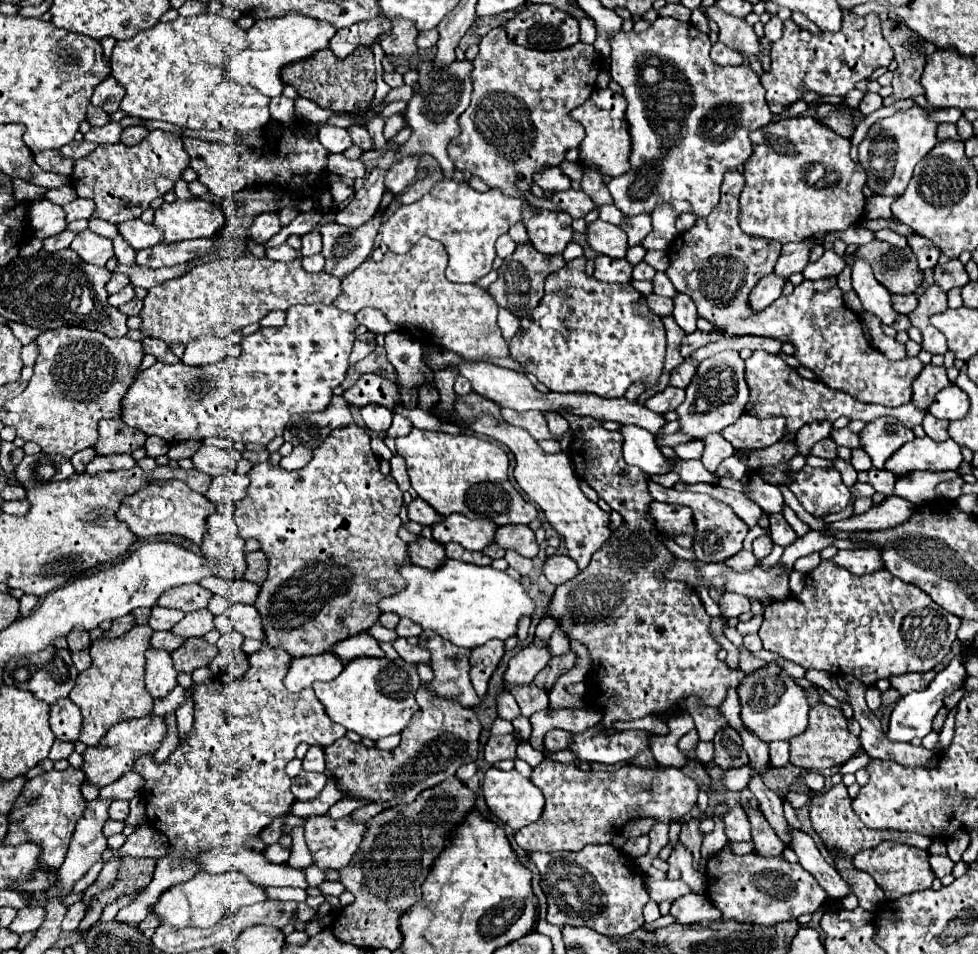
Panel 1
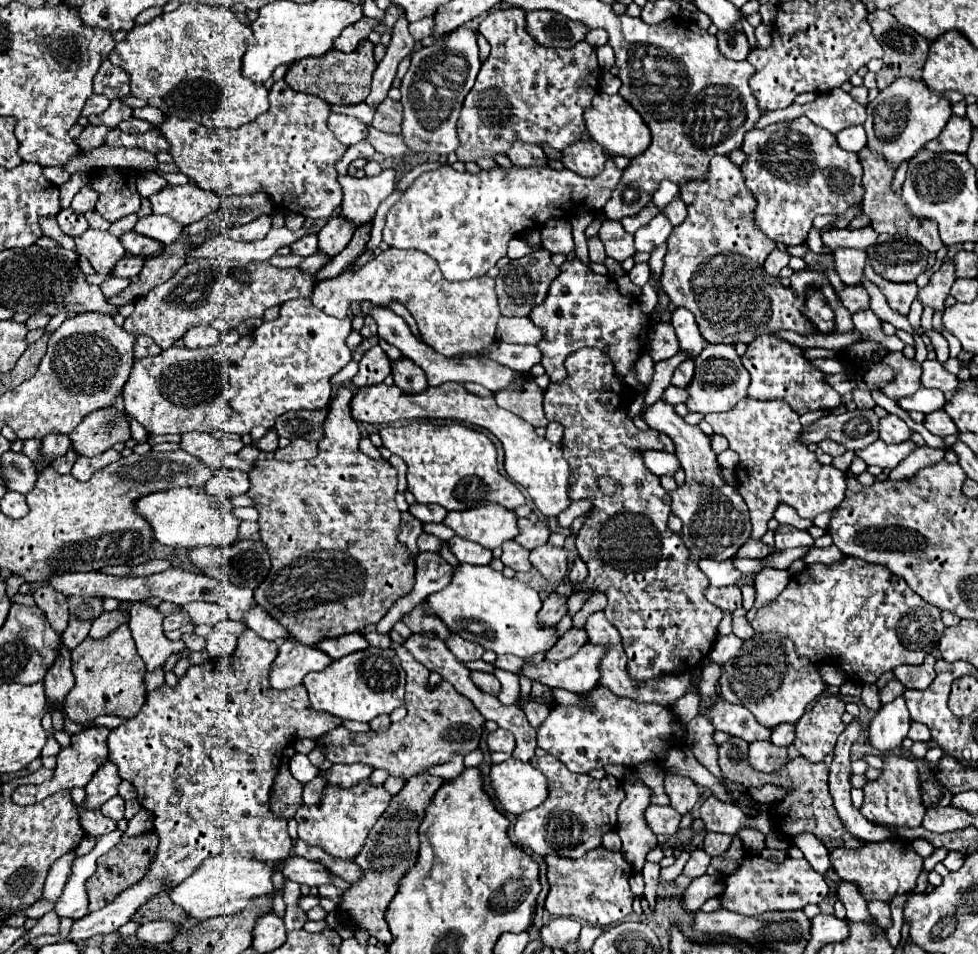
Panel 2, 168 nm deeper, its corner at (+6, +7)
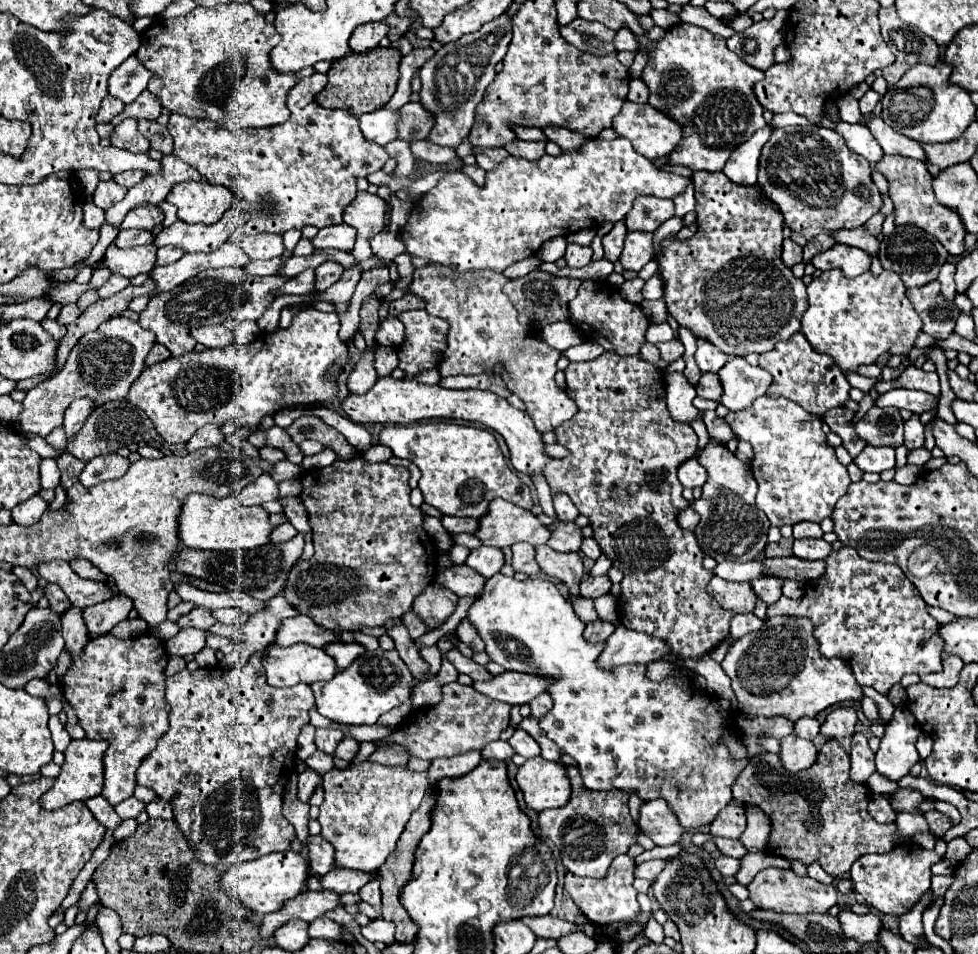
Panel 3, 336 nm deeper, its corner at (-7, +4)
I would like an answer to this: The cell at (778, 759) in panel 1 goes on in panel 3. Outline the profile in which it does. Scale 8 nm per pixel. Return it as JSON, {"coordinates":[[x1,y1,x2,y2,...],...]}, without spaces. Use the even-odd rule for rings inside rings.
{"coordinates":[[800,718,800,720,796,720,794,734,800,736,800,738,812,740,820,734,820,722,816,718]]}

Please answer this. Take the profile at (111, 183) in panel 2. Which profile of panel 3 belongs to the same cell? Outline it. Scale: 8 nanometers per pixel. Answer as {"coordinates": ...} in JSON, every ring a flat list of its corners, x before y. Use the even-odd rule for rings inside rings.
{"coordinates":[[138,206,134,210,130,210,126,214,126,218,122,220,122,228,128,230,128,228,140,228,140,230,152,230,154,226,162,224,164,220,164,212,158,208,158,206]]}

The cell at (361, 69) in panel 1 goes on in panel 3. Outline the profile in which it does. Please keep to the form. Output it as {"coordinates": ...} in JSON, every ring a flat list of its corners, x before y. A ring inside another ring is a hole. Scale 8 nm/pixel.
{"coordinates":[[374,48,366,54,348,54,342,60,336,60,332,70,328,72,328,86,316,96,316,102,322,108,340,108,346,112,354,112,356,116,362,116,366,112,374,112,382,106,386,106,396,92,398,84,398,66,400,66,402,54,396,48]]}

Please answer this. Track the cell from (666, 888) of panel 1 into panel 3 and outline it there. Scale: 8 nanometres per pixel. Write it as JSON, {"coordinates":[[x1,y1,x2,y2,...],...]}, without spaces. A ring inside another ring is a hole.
{"coordinates":[[720,854,720,856,716,858,716,868,718,868,724,876,736,876,738,870,740,870,740,860]]}

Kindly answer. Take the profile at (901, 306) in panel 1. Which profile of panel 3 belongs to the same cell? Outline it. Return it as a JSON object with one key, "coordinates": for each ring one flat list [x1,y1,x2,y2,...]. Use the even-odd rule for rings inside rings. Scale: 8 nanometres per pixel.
{"coordinates":[[938,280,922,288,908,290,908,298,924,322,926,334,932,334,940,340,946,340,952,334,956,326,956,308,954,302,950,306,950,302,944,300]]}

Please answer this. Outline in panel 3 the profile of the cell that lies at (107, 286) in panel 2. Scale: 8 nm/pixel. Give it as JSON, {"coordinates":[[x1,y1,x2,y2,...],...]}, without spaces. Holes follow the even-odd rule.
{"coordinates":[[112,274,112,276,108,278,108,282,106,282,104,286,100,286,98,294,100,294,100,298,110,298,110,296,118,294,120,290,124,290,128,284,130,284,128,278,124,278,124,276,120,276,120,274]]}

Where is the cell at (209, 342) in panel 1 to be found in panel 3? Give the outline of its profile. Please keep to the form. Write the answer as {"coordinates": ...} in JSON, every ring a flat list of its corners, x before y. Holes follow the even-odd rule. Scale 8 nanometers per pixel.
{"coordinates":[[202,326,202,328,194,328,192,332,194,340,204,344,206,348,224,348,228,344,234,342,234,334,224,328,224,326]]}

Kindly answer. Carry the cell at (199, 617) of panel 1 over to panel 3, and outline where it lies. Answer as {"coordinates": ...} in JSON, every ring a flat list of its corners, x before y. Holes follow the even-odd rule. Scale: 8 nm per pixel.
{"coordinates":[[222,608,222,610,214,610,212,616,222,622,222,624,234,624,234,626,242,626,248,620,248,614,240,612,238,608]]}

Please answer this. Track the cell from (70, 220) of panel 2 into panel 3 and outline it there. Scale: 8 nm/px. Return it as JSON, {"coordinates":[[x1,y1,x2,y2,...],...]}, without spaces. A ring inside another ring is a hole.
{"coordinates":[[86,200,86,204,84,204,84,224,88,228,98,230,102,226,102,220,104,220,104,210,98,208,92,200]]}

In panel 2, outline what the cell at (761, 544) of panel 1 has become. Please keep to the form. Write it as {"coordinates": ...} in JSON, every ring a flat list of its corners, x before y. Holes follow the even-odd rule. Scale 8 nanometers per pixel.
{"coordinates":[[743,399,727,413,713,413,705,417,715,433,727,437,729,447,739,453,739,465,735,469,739,495,751,511,751,539,761,541,767,533,767,521,773,517,775,507,783,501,797,509,799,517,815,519,823,511,839,507,845,499,845,473,833,465,821,465,815,453,807,451,797,441,801,429,799,415,783,401,757,401]]}

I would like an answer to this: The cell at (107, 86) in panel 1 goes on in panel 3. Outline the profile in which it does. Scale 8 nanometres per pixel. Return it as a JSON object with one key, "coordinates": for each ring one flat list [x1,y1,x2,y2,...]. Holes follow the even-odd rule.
{"coordinates":[[132,54,128,60,124,60,110,76,110,94,120,98,124,104,132,102,142,90,146,90,148,80,152,72,142,66,142,62]]}

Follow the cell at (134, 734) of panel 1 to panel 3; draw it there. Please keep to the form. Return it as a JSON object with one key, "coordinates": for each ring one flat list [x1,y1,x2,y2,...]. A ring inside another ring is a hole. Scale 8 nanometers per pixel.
{"coordinates":[[72,740,68,744,68,748,64,750,64,764,62,764,62,770,58,774,58,778,54,780,54,786,42,794,40,798,40,804,44,810,56,810,56,808,62,808,70,802,76,802,76,800,88,800,92,796,98,796,102,792,102,780,104,780,104,764,102,764,102,758,104,758,104,750,106,750,106,742,102,740]]}

